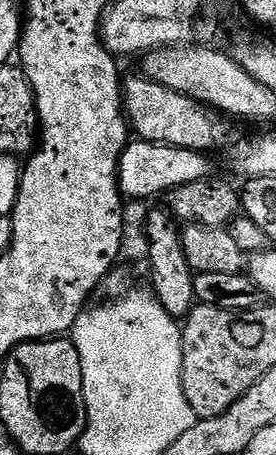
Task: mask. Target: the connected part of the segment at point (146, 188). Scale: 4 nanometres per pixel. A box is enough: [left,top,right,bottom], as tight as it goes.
[120,140,212,199]

